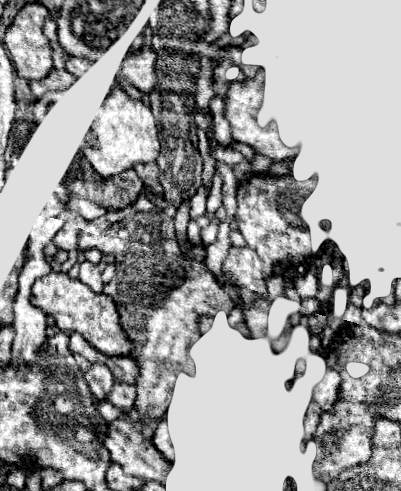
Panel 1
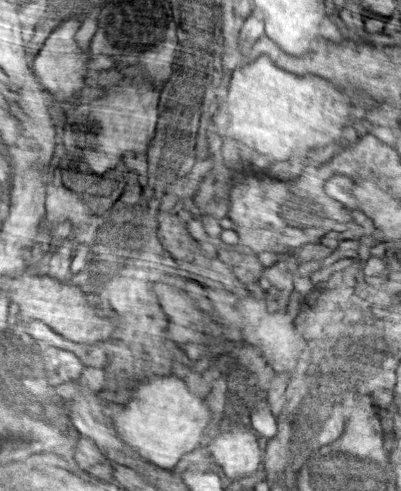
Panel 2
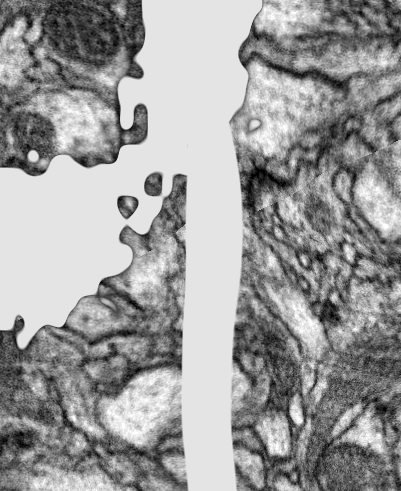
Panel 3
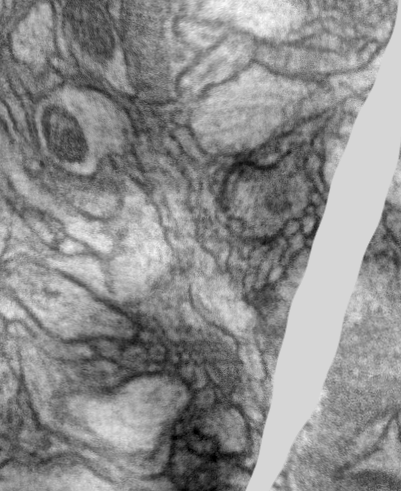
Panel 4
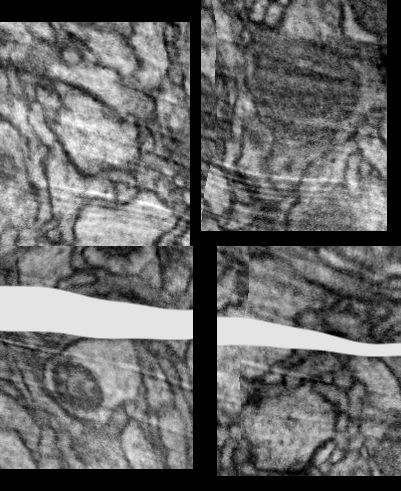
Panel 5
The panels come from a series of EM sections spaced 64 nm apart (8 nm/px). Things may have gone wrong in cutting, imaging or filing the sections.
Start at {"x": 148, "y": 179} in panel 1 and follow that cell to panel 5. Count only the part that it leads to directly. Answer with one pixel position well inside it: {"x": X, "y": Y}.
{"x": 140, "y": 410}

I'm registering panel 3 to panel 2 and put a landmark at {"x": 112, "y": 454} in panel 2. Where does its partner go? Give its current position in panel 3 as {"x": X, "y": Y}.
{"x": 99, "y": 443}

